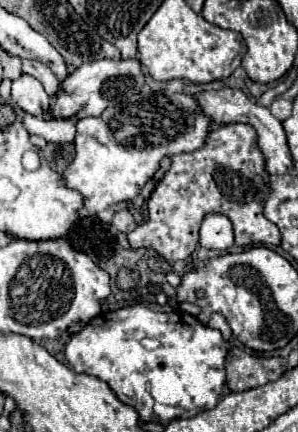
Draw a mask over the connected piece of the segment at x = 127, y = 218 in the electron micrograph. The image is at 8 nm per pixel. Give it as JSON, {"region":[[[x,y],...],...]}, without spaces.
{"region":[[[124,209],[124,211],[114,213],[112,225],[114,225],[118,231],[122,231],[122,233],[130,233],[130,231],[134,231],[134,229],[136,229],[136,221],[134,221],[132,213],[130,213],[130,211],[126,211],[126,209]]]}

